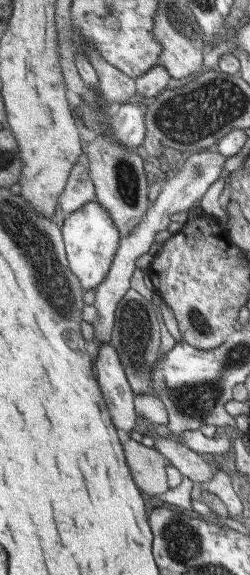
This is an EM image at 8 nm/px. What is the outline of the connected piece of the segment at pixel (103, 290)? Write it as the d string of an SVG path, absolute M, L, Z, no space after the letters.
M200 151L199 153L191 153L184 161L178 161L175 168L178 169L173 177L165 177L164 184L160 185L158 195L152 201L152 205L148 206L148 212L144 213L144 218L135 228L132 228L125 236L124 241L119 243L115 260L112 260L111 270L107 274L107 280L103 284L94 287L94 301L92 306L96 308L96 321L92 321L92 332L94 339L92 344L107 343L110 340L110 331L114 324L114 309L116 303L124 296L126 290L130 289L128 280L134 270L134 262L141 254L148 252L150 245L154 243L154 236L171 225L168 216L181 210L190 209L204 195L204 191L212 183L220 177L220 169L224 165L226 157L218 152Z

